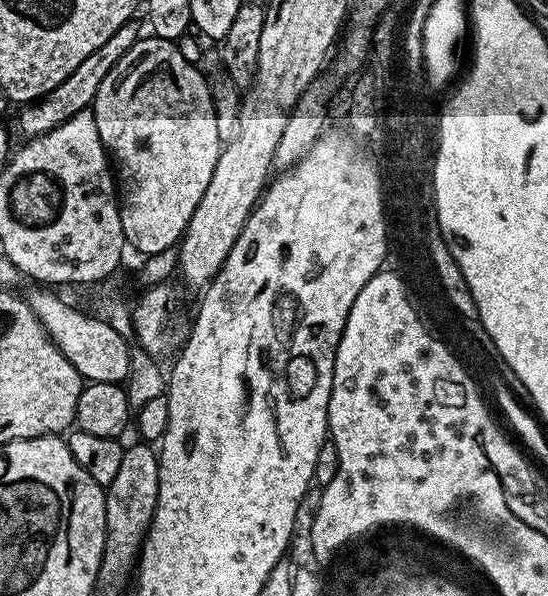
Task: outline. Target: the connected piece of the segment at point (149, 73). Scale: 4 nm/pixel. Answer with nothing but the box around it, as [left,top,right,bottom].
[91,35,223,255]

